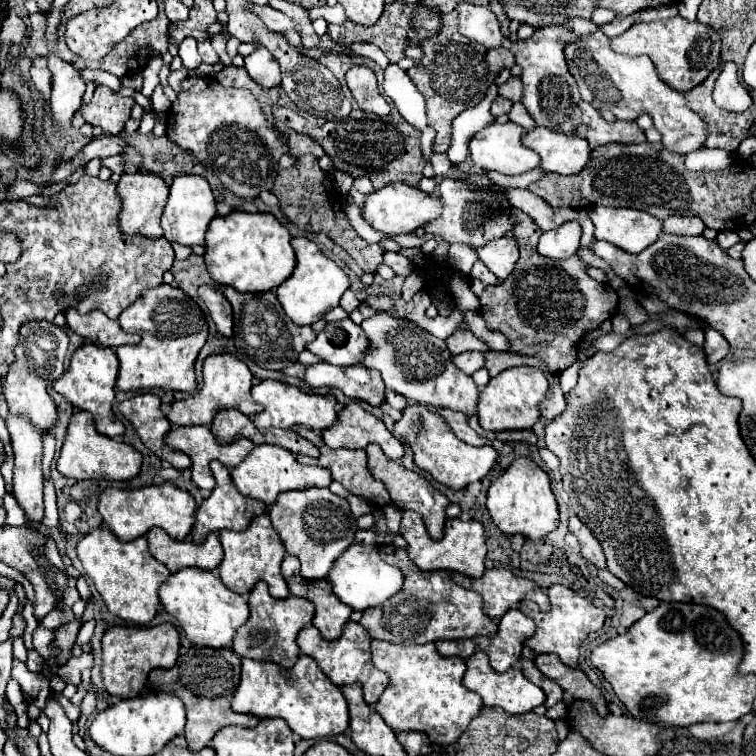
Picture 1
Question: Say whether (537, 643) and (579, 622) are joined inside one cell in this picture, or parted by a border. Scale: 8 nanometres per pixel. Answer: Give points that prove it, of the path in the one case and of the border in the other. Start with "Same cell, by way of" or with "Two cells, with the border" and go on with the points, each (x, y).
Same cell, by way of (558, 633)

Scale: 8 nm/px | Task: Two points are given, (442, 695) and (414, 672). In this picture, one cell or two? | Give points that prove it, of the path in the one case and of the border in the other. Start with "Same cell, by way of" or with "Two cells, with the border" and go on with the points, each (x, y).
Same cell, by way of (435, 700)

